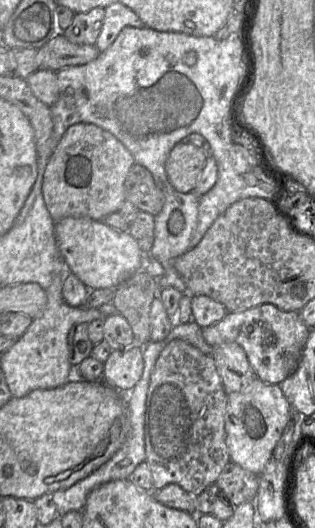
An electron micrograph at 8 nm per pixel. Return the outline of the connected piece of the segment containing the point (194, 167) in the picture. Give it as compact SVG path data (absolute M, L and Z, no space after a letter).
M177 143L170 151L165 164L171 185L180 193L194 192L207 157L208 153L192 143Z

